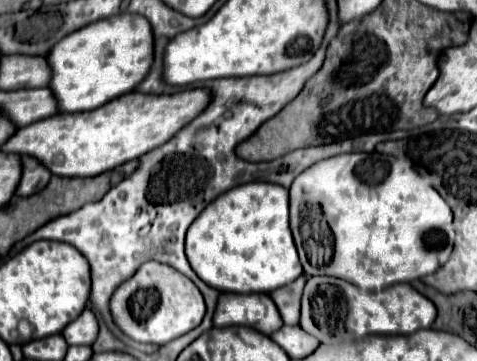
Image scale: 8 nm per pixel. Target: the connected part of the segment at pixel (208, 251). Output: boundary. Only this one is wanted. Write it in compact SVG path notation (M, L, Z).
M245 183L211 201L191 223L185 253L193 271L211 287L227 293L271 293L303 275L289 229L289 191L275 183Z

